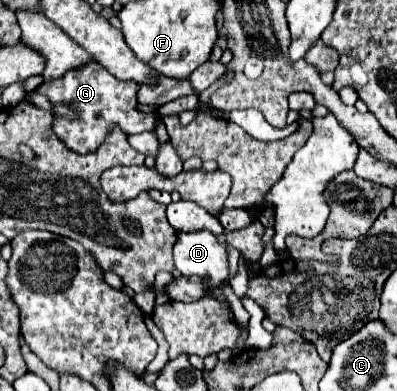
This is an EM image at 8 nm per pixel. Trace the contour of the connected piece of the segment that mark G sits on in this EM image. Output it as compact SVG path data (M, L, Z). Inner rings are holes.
M92 60L86 62L86 66L78 66L78 70L70 70L70 74L64 74L62 78L54 78L54 82L40 84L36 90L32 90L32 94L44 94L52 102L52 128L60 142L64 142L66 148L74 150L76 154L90 154L102 146L114 126L120 126L120 130L128 136L146 130L152 132L156 128L160 116L138 110L138 88L138 82L120 82L108 74L104 66Z

